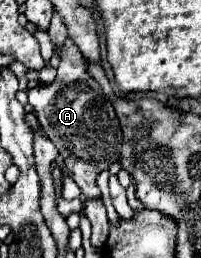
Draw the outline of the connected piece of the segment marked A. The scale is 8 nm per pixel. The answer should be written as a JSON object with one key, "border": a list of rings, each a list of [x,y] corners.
{"border":[[[70,38],[64,44],[56,80],[44,88],[28,90],[28,104],[34,108],[44,134],[64,158],[66,170],[72,174],[74,182],[88,198],[98,198],[100,190],[96,188],[96,176],[120,158],[122,132],[112,104],[98,82],[86,74],[84,58]]]}

